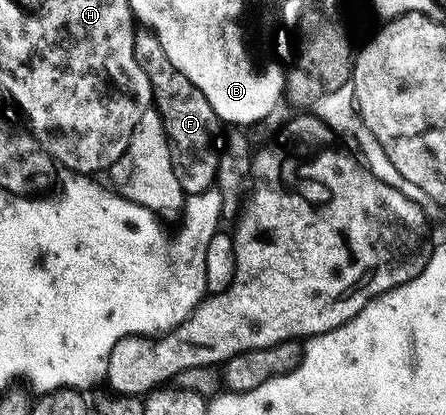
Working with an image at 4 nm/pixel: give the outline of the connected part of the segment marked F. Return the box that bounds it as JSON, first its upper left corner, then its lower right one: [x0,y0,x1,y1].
[134,27,223,194]

